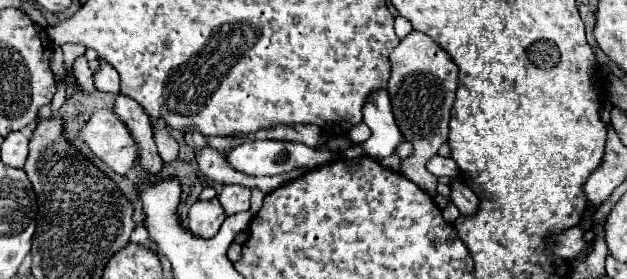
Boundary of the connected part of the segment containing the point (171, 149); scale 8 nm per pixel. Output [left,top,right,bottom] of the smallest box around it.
[155,118,179,164]

